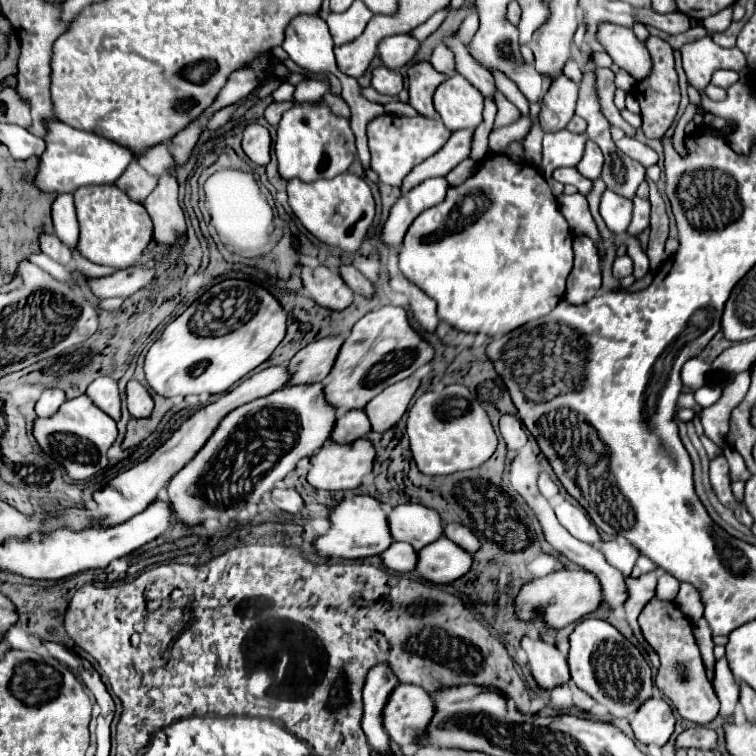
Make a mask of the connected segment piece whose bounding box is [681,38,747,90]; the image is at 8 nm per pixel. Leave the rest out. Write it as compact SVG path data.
M701 38L685 44L681 48L681 56L689 84L693 84L697 90L703 90L709 84L711 74L719 68L739 72L747 66L745 56L737 48L721 48L711 38Z

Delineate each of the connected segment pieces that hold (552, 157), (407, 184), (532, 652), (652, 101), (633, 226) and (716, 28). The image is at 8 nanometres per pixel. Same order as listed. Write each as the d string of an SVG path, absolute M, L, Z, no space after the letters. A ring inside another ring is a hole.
M569 130L545 134L545 138L543 138L543 162L541 162L543 176L551 178L555 168L577 166L581 156L583 156L585 142L587 142L585 134L573 134Z
M461 130L461 132L453 132L451 138L447 140L447 144L433 156L427 158L423 164L415 166L407 178L403 180L401 190L411 190L417 184L435 178L435 176L447 176L461 160L465 160L471 152L471 138L473 132L471 130Z
M525 636L521 648L527 652L529 668L541 690L553 690L569 682L569 668L563 654L545 640L531 640Z
M649 36L649 40L645 40L645 46L651 54L651 74L645 80L639 80L633 86L633 96L635 100L641 104L641 118L643 118L643 134L647 138L663 138L665 132L669 130L669 126L673 124L673 118L677 114L679 108L679 100L681 100L681 92L679 92L679 84L677 84L677 72L673 68L673 48L661 40L659 36Z
M633 200L635 202L635 210L633 210L633 220L627 228L629 234L641 234L647 226L649 226L649 200Z
M733 6L722 10L721 12L710 16L702 21L702 25L707 29L710 36L713 32L722 32L726 30L732 22Z

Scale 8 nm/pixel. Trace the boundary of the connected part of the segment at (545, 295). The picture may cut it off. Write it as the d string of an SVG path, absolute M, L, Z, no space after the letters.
M489 154L481 162L479 170L469 180L465 180L459 186L451 186L447 190L447 198L441 204L421 212L413 220L413 224L409 226L409 230L405 234L403 246L399 250L399 268L401 268L401 272L405 274L407 280L417 284L417 288L423 288L423 292L429 294L437 302L437 316L439 316L439 320L451 324L453 328L457 328L461 332L469 332L469 334L483 332L487 336L503 336L503 334L511 332L513 328L519 328L521 324L527 324L531 320L537 320L537 318L549 314L559 304L559 300L565 294L567 276L569 276L569 272L573 268L573 234L569 232L569 224L563 218L563 214L559 212L557 200L551 194L551 188L545 182L545 178L541 176L539 170L535 170L529 164L515 162L509 156L505 156L505 154Z

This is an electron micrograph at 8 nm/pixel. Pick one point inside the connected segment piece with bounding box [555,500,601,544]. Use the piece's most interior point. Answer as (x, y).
(575, 519)

